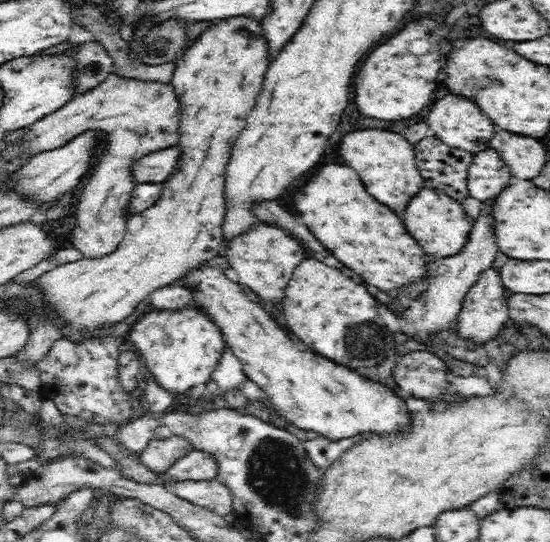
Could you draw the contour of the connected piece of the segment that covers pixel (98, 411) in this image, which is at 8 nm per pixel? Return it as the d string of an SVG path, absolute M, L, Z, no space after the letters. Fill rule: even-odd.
M110 336L87 339L79 344L75 340L58 339L35 368L41 380L40 395L52 400L63 416L76 416L91 425L126 426L138 403L134 392L124 388L120 380L117 367L120 353Z

